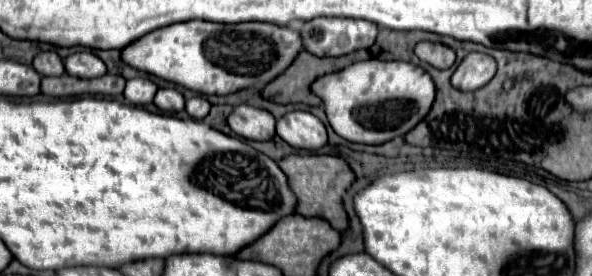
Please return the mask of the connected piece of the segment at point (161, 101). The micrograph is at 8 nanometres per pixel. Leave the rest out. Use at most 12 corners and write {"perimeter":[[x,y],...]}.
{"perimeter":[[173,88],[155,94],[155,106],[163,112],[181,112],[185,98]]}

